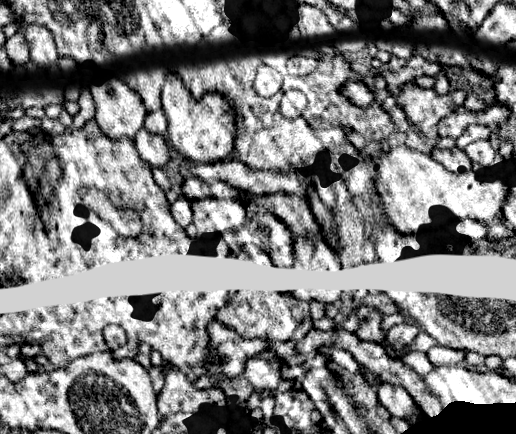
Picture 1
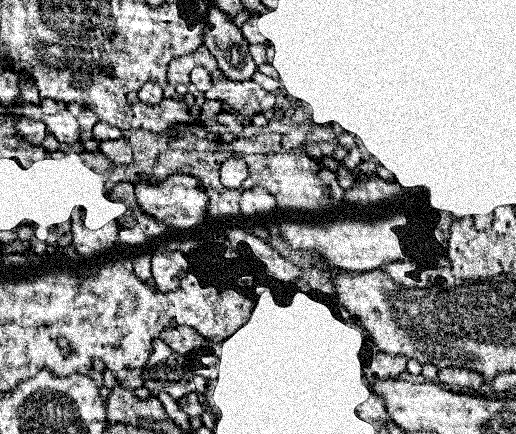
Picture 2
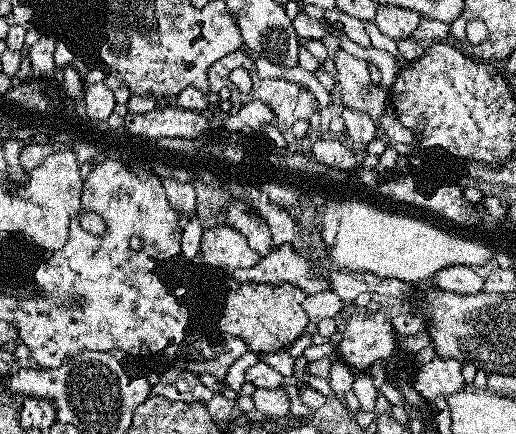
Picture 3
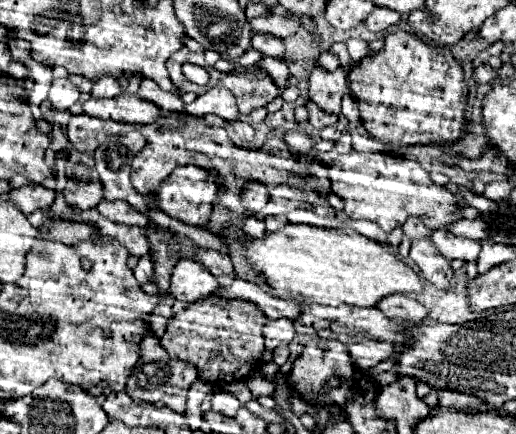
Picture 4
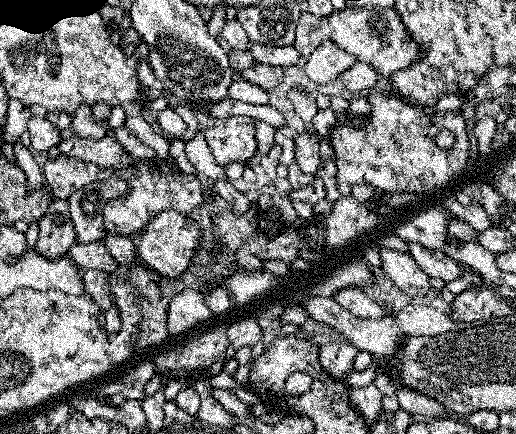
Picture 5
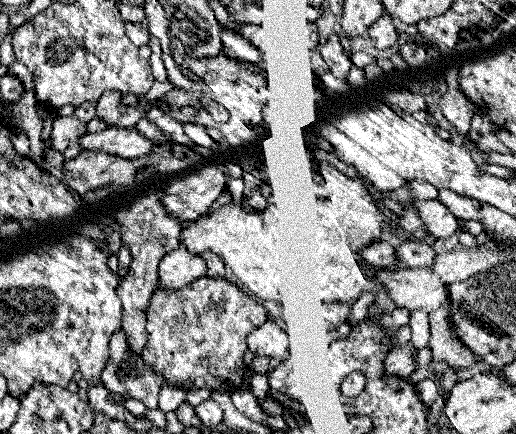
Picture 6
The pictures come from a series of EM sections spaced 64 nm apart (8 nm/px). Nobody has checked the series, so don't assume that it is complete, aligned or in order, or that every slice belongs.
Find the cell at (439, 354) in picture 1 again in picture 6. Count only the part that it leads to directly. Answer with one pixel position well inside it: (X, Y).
(428, 390)

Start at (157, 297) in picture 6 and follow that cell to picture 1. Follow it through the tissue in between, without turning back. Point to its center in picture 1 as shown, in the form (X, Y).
(257, 309)

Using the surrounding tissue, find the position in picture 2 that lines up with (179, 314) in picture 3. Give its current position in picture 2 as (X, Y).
(135, 336)

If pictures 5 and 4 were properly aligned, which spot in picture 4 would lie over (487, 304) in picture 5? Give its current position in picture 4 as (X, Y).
(513, 284)

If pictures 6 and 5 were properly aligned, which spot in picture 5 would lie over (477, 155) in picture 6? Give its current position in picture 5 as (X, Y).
(458, 212)

